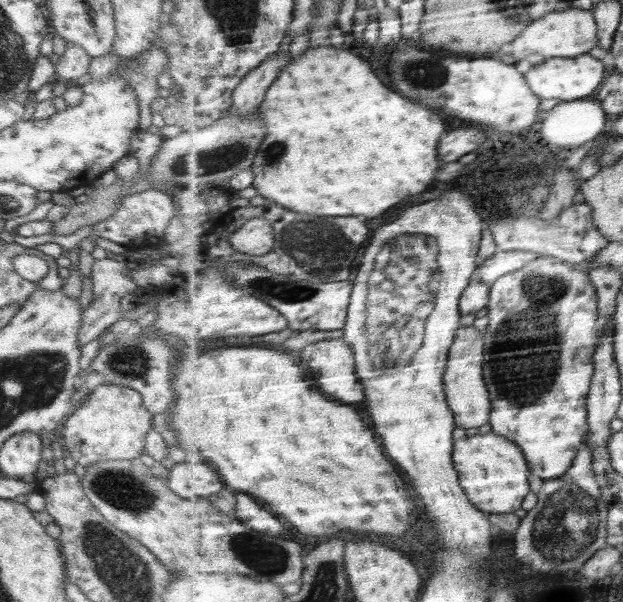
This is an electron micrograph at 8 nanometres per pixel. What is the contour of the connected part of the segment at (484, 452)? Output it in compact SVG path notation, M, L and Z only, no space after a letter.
M479 434L458 440L455 445L454 462L461 474L462 486L470 502L480 510L491 513L511 513L522 510L530 489L530 474L525 450L512 439L496 434Z

